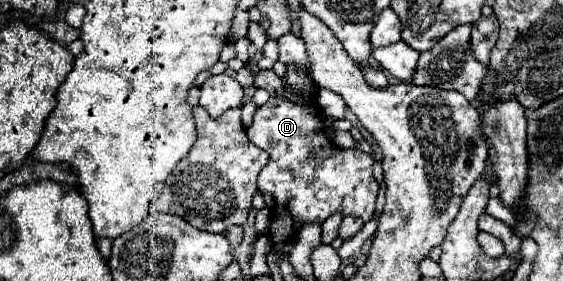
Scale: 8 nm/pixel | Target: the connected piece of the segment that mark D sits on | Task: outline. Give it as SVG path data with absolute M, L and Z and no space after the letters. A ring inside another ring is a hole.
M270 98L258 108L252 126L246 130L250 142L270 154L268 164L258 174L258 190L274 196L276 210L272 210L270 224L274 244L294 238L306 222L322 224L334 212L354 214L368 222L376 210L378 182L372 176L374 158L356 148L336 148L324 136L318 114L320 110L314 106Z

